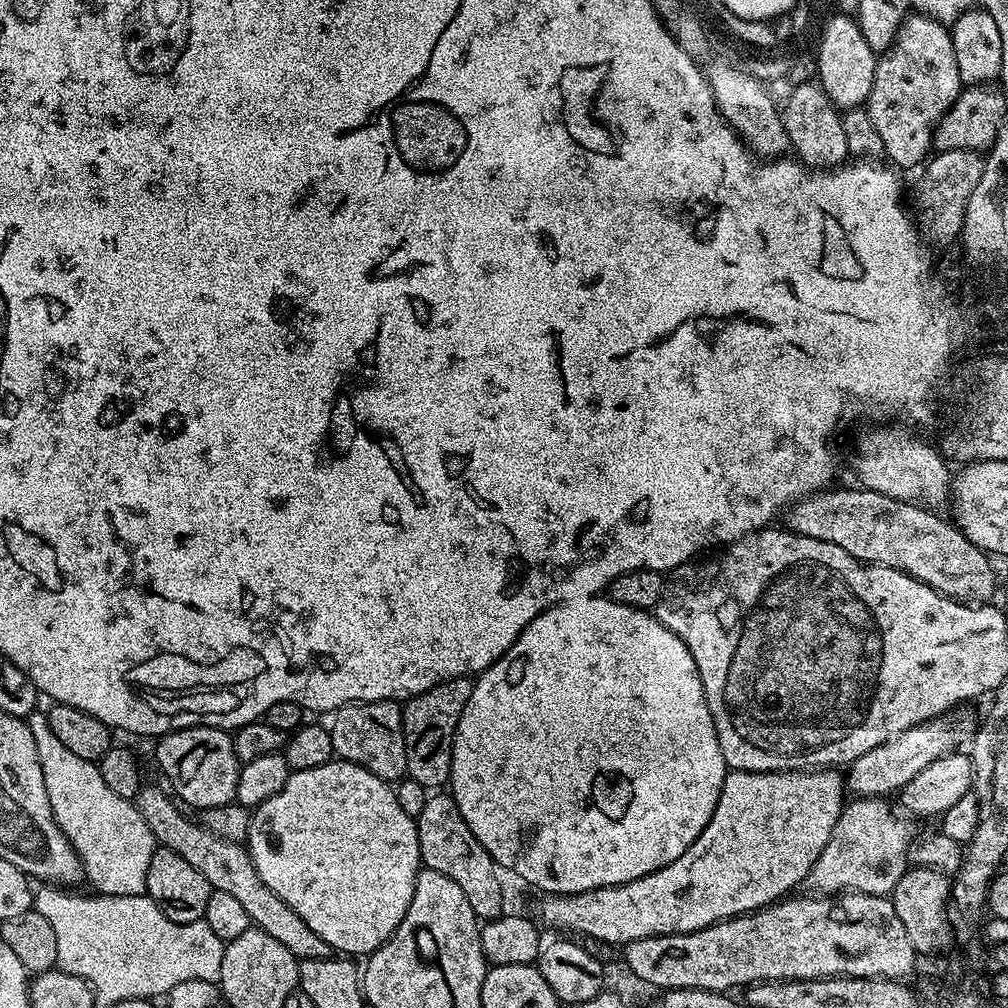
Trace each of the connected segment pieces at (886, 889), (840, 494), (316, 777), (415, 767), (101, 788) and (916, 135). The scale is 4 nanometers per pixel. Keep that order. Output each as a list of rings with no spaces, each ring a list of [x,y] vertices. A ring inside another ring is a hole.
[[[856,798],[845,803],[830,834],[830,842],[826,842],[807,878],[807,883],[813,884],[817,893],[861,892],[888,896],[894,890],[904,871],[909,869],[914,839],[909,821],[896,820],[888,803],[884,798]]]
[[[836,486],[831,490],[813,492],[811,496],[797,500],[787,509],[787,527],[798,536],[818,538],[822,542],[834,542],[834,546],[842,546],[846,554],[850,554],[862,564],[881,564],[904,572],[915,580],[930,585],[935,592],[940,592],[951,600],[980,606],[993,599],[991,596],[996,592],[996,576],[992,573],[993,561],[989,553],[971,544],[951,519],[943,520],[940,514],[931,508],[922,508],[919,504],[907,504],[881,492],[871,492],[863,486],[855,487]]]
[[[333,758],[322,766],[314,766],[314,770],[292,772],[286,786],[282,786],[282,790],[278,790],[274,798],[266,798],[266,802],[251,809],[246,847],[248,857],[254,862],[254,870],[258,870],[258,878],[262,878],[262,882],[266,882],[266,886],[270,886],[270,890],[274,890],[274,894],[278,894],[278,898],[282,898],[282,902],[286,902],[286,906],[290,906],[290,910],[294,910],[294,914],[298,914],[298,918],[302,918],[302,922],[306,922],[306,926],[310,926],[310,930],[318,934],[318,938],[322,938],[322,942],[326,942],[337,953],[348,958],[367,957],[382,947],[394,934],[402,918],[406,918],[410,898],[414,898],[416,875],[422,867],[415,819],[410,814],[406,814],[402,806],[398,806],[393,785],[389,781],[370,774],[370,770],[339,758]]]
[[[466,676],[450,678],[422,694],[413,696],[403,705],[407,775],[423,788],[440,790],[449,783],[452,775],[454,734],[458,718],[462,718],[462,710],[466,710],[466,702],[470,702],[472,685],[473,681]]]
[[[37,710],[26,717],[30,734],[38,746],[38,762],[42,766],[42,778],[46,782],[46,798],[50,798],[50,810],[62,830],[62,834],[72,844],[78,854],[82,876],[93,884],[95,891],[102,896],[142,896],[146,893],[146,870],[150,867],[150,858],[158,845],[150,834],[150,826],[142,818],[133,801],[118,798],[110,786],[102,779],[99,763],[78,758],[50,730],[50,722],[43,711]]]
[[[905,16],[896,43],[877,59],[874,86],[870,86],[866,101],[870,122],[874,122],[882,137],[884,156],[897,169],[920,166],[929,159],[936,123],[961,91],[958,58],[949,25],[929,16]]]

